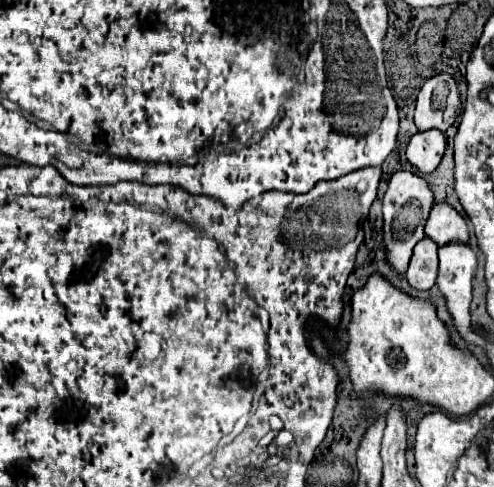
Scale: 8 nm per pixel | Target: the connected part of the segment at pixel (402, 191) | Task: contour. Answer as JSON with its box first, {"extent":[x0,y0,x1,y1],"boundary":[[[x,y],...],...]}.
{"extent":[384,171,434,273],"boundary":[[[396,171],[388,181],[384,195],[384,245],[388,249],[388,261],[398,273],[404,273],[412,257],[414,245],[424,237],[424,225],[434,203],[434,193],[428,181],[414,171]]]}

